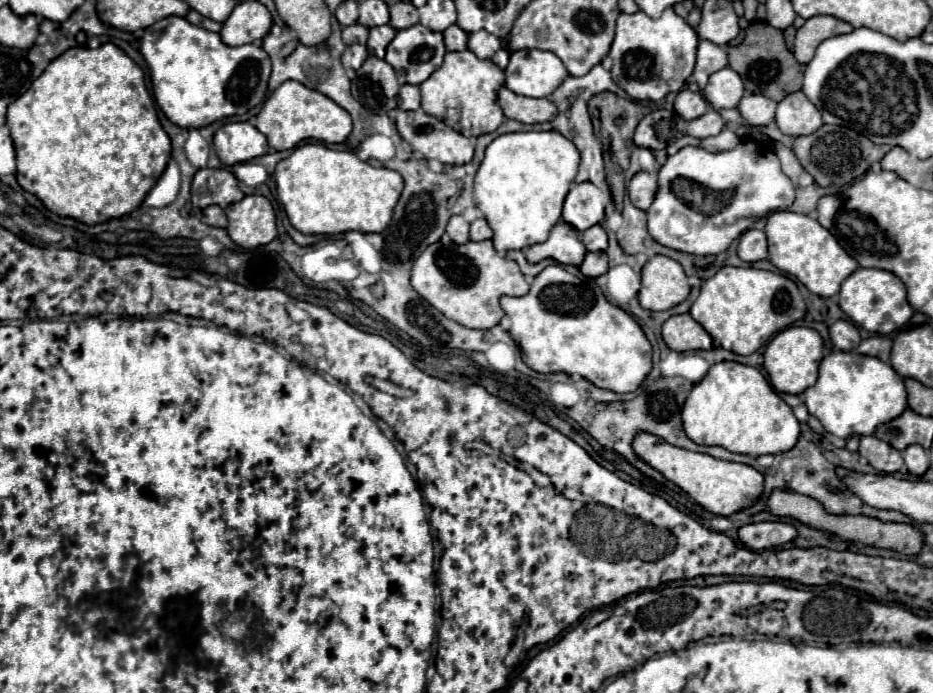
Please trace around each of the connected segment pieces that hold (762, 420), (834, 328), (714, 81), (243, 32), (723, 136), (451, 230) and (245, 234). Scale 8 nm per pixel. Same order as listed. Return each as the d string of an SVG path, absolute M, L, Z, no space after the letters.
M723 361L711 365L709 373L689 393L683 405L683 427L697 445L719 445L733 453L777 455L795 447L799 421L793 409L773 391L757 367Z
M835 321L831 327L829 327L829 333L831 333L831 341L837 349L841 351L853 351L857 347L857 343L861 343L859 339L859 331L857 327L851 323L851 321Z
M725 67L709 77L703 95L713 105L713 109L733 109L743 97L743 81L739 73Z
M245 1L239 3L229 19L223 23L221 39L225 45L245 45L263 39L273 25L271 13L259 1Z
M723 129L719 135L715 137L707 137L699 143L699 147L703 147L705 151L711 151L711 153L719 153L719 151L727 151L727 149L733 149L737 145L737 135L731 131L731 129Z
M453 215L447 223L447 235L455 243L467 243L469 241L469 223L463 219L463 215Z
M247 195L241 201L231 203L225 213L229 219L227 233L239 247L255 249L277 237L275 211L263 195Z

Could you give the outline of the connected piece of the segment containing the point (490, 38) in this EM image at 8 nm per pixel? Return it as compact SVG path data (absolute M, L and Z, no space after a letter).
M477 31L469 35L469 49L479 57L479 59L491 59L499 49L501 49L501 39L487 31Z

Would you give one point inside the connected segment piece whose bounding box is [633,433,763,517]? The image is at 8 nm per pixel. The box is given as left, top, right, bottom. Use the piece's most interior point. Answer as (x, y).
(723, 488)

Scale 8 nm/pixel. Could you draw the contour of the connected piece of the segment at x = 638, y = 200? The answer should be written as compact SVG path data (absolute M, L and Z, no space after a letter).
M639 171L633 175L631 183L629 183L629 197L631 197L631 203L639 209L647 209L657 193L657 177L645 173L645 171Z

